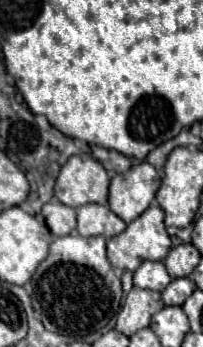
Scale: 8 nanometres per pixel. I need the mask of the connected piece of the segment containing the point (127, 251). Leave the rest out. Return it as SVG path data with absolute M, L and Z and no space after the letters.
M154 201L140 217L136 217L132 223L128 223L128 227L106 241L106 251L108 251L108 261L112 267L118 267L122 271L134 271L140 267L142 261L150 259L150 261L158 261L164 259L170 251L170 237L166 233L164 227L164 211L158 207L158 203Z

